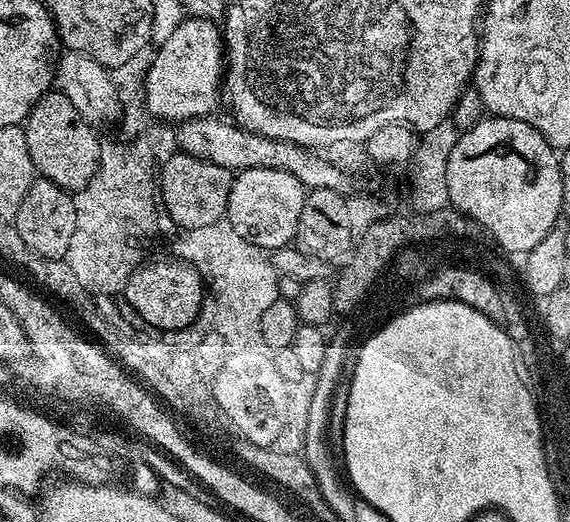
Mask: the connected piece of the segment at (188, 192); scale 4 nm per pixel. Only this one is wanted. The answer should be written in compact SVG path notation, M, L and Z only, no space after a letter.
M175 150L173 154L167 154L161 161L161 198L165 214L178 219L179 228L184 231L223 222L235 172L224 169L224 165L212 165L212 161L192 157L187 151Z

